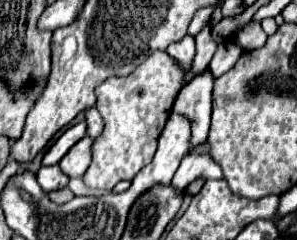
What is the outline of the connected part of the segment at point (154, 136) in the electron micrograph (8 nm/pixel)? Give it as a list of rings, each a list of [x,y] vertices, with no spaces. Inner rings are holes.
[[[157,50],[143,64],[139,64],[133,74],[121,78],[113,76],[95,90],[95,106],[105,120],[105,130],[93,144],[93,162],[83,176],[89,188],[111,192],[117,182],[133,180],[135,174],[151,162],[157,150],[159,134],[163,132],[171,106],[183,86],[181,78],[183,72],[175,66],[175,60]]]

